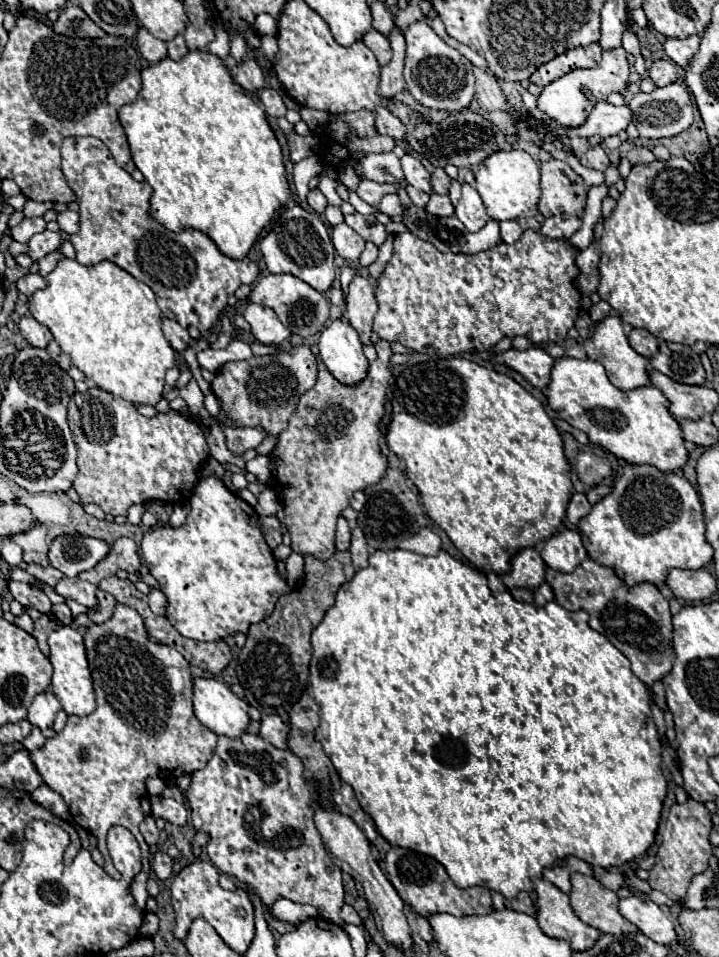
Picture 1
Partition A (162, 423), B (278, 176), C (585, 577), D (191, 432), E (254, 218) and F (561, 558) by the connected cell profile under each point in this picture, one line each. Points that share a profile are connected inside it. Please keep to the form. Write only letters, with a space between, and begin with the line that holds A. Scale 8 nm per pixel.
A D
B E
C
F

